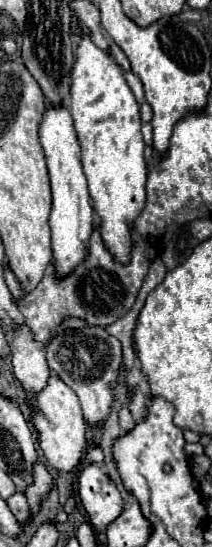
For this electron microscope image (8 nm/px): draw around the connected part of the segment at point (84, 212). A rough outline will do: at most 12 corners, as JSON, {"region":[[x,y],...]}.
{"region":[[69,110],[39,126],[57,278],[85,262],[93,208]]}

